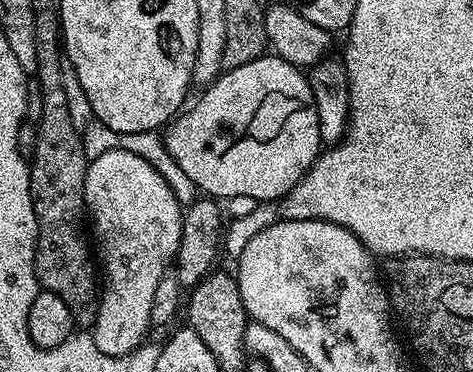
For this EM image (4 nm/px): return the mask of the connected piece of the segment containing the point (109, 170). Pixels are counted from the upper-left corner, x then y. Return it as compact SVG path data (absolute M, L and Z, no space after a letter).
M109 150L88 163L85 175L85 210L91 221L95 256L103 277L99 288L97 317L91 325L91 335L95 346L99 346L103 354L132 356L146 343L145 335L153 324L155 290L159 290L159 282L174 267L181 241L183 205L165 184L163 177L145 159L127 150Z

